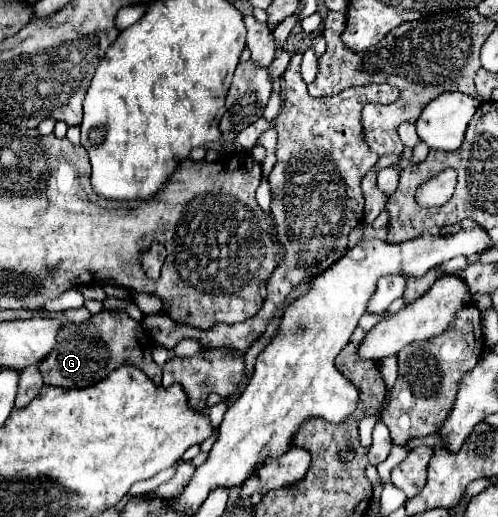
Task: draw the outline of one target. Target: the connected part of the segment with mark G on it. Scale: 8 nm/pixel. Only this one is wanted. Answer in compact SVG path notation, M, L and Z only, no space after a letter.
M100 311L92 315L90 323L66 323L58 333L58 343L54 351L46 357L46 363L38 365L46 385L58 387L88 387L104 379L116 367L128 363L142 369L156 385L162 381L162 367L154 359L146 357L148 345L152 347L146 331L138 321L122 311Z

